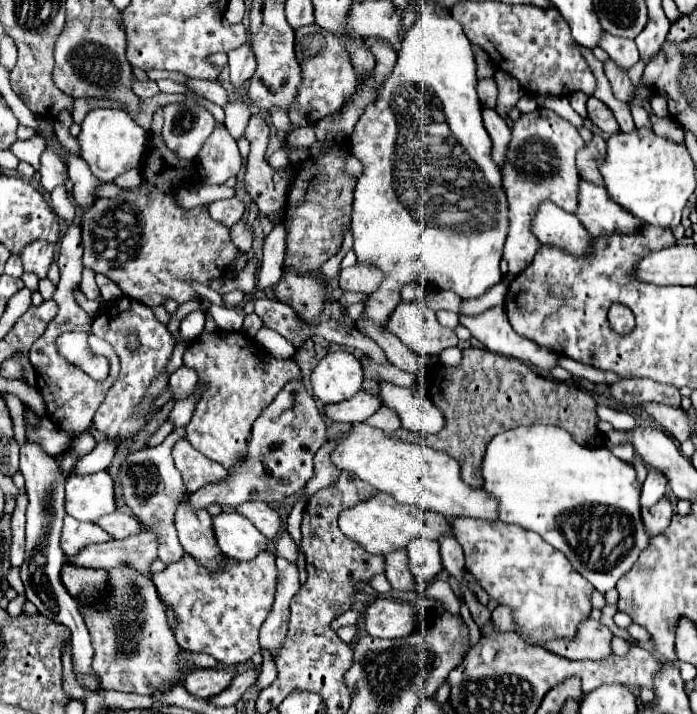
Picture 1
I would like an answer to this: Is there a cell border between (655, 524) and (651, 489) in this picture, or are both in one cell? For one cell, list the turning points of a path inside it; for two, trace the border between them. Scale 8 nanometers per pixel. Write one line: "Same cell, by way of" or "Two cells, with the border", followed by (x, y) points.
Two cells, with the border (641, 509), (653, 506), (656, 502), (658, 502), (660, 498), (663, 498), (666, 494), (668, 494)

